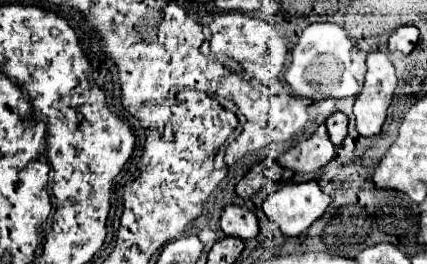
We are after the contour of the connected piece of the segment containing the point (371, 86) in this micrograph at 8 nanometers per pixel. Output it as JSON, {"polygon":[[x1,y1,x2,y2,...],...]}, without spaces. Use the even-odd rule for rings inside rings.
{"polygon":[[369,53,365,83,353,105,359,135,375,137,381,131,395,87,397,87,395,67,387,59,387,55]]}

